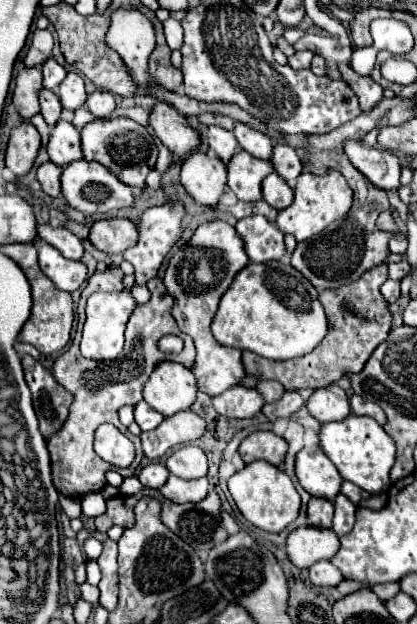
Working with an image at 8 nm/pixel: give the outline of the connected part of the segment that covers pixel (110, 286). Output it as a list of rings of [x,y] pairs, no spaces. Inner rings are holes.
[[[110,266],[106,268],[104,272],[94,272],[94,276],[88,280],[82,296],[80,296],[80,302],[78,302],[78,314],[80,318],[84,318],[84,308],[86,308],[86,298],[92,294],[92,292],[118,292],[122,290],[122,270],[118,266]]]

